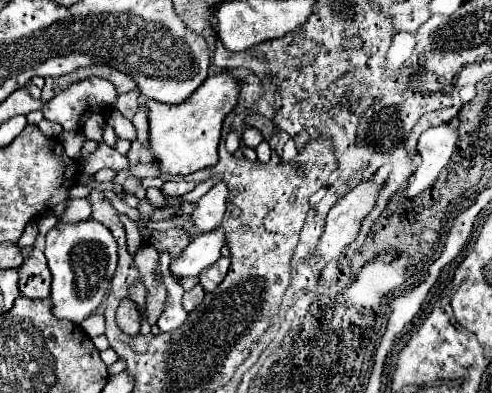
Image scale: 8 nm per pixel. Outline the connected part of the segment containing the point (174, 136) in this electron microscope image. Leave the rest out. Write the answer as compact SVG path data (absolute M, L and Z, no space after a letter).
M228 71L210 75L190 99L178 105L164 105L148 101L150 119L150 149L160 163L160 169L170 175L190 175L198 169L206 169L218 161L218 143L222 123L238 103L240 83Z

